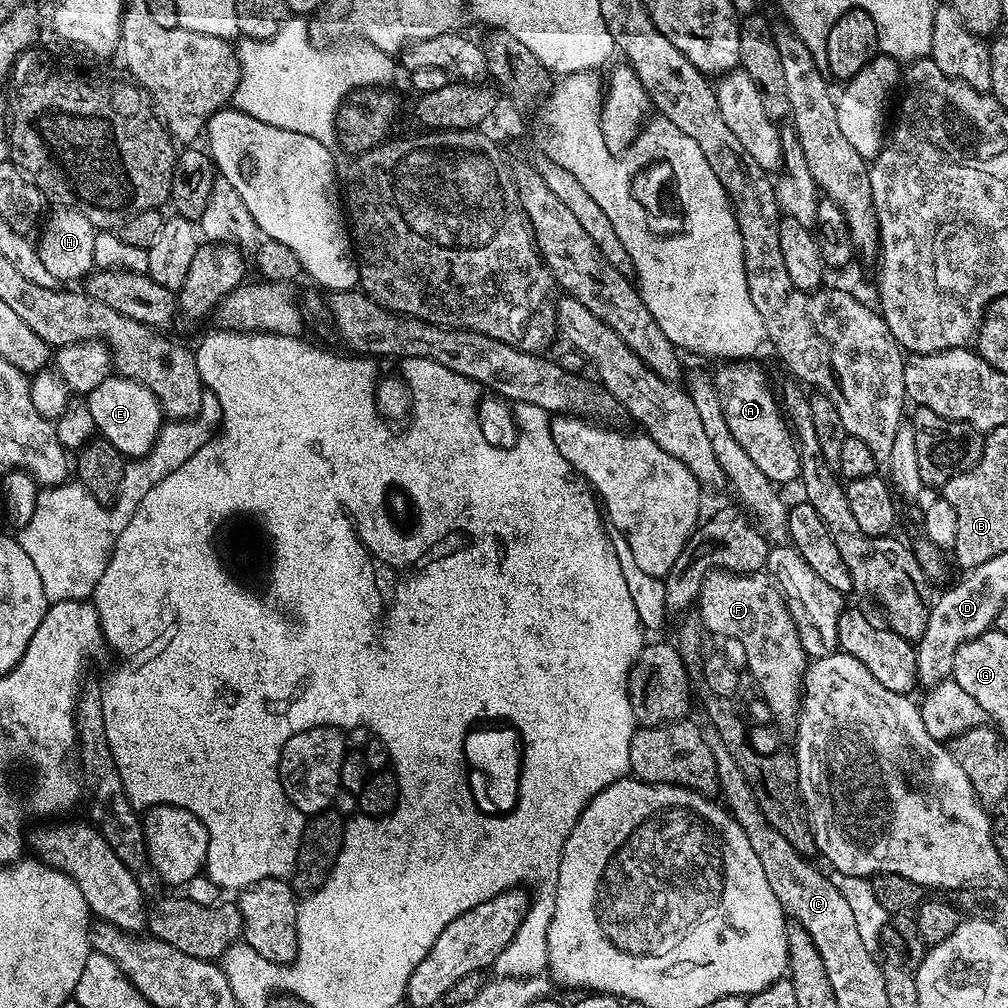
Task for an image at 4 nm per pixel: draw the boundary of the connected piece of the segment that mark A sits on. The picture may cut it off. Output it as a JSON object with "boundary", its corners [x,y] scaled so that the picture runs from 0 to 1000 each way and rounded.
{"boundary":[[[722,359],[708,369],[710,386],[714,388],[716,411],[720,411],[720,423],[728,431],[728,438],[744,450],[744,458],[760,470],[771,482],[789,477],[794,470],[794,446],[788,430],[776,408],[775,398],[766,390],[762,373],[750,359]]]}

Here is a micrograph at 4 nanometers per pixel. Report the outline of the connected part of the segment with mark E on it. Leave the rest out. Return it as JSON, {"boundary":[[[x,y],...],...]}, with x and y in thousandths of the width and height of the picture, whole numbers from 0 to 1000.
{"boundary":[[[112,371],[103,376],[101,383],[93,383],[93,387],[87,389],[85,398],[94,428],[114,444],[131,444],[132,453],[138,454],[154,442],[159,422],[164,420],[165,414],[157,395],[153,395],[153,391],[149,391],[145,383],[132,381],[118,371]]]}

